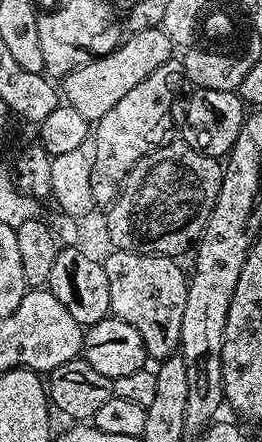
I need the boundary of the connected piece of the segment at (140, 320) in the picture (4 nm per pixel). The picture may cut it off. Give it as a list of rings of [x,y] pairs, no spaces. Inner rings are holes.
[[[112,249],[108,258],[102,259],[105,276],[109,276],[109,300],[111,314],[133,324],[145,340],[148,359],[162,360],[170,358],[178,351],[181,340],[181,319],[185,316],[185,296],[187,295],[188,275],[178,266],[174,257],[165,254],[138,254],[128,250]]]

